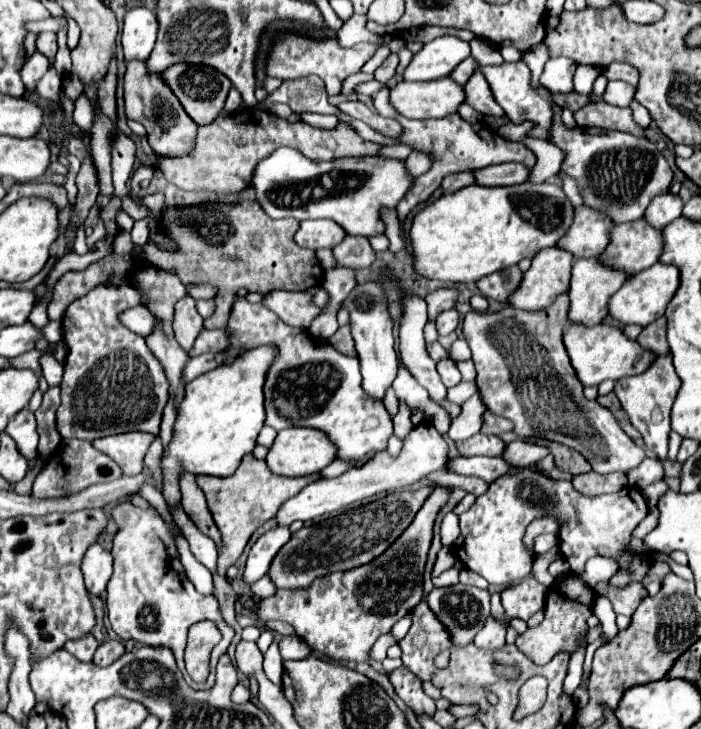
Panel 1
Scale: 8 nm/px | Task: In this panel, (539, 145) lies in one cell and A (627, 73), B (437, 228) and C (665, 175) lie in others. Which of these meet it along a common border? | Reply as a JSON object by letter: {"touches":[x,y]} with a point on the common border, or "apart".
{"A":"apart","B":{"touches":[543,181]},"C":{"touches":[563,152]}}

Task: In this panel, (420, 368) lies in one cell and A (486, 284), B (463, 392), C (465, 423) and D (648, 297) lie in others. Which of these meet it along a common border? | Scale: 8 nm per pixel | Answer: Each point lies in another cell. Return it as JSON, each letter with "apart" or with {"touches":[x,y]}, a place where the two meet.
{"A":"apart","B":{"touches":[449,401]},"C":{"touches":[458,412]},"D":"apart"}

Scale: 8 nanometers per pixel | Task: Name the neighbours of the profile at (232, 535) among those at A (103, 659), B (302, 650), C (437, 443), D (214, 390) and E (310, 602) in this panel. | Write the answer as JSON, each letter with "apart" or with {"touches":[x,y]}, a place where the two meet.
{"A":"apart","B":"apart","C":{"touches":[296,494]},"D":{"touches":[227,475]},"E":"apart"}

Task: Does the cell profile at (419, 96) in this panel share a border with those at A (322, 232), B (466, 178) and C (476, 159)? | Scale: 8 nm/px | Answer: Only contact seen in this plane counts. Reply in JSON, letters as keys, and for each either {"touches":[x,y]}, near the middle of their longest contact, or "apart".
{"A":"apart","B":"apart","C":{"touches":[414,118]}}

